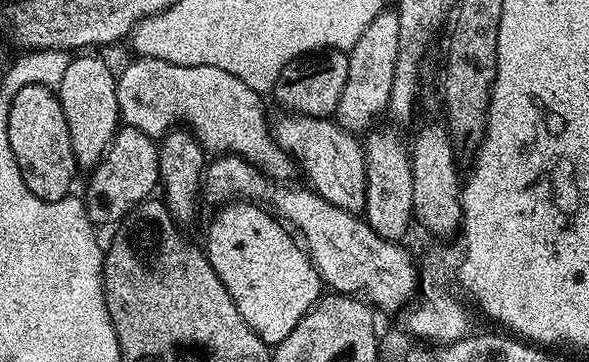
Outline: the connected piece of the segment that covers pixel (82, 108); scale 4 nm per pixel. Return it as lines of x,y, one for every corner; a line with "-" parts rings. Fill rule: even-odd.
87,51
72,56
65,67
65,75
61,75
61,83
57,86
57,96
69,123
69,139
73,143
75,163
84,171
90,171
99,164
103,153
115,138
116,129
121,125
115,86
116,70
111,70
101,58
94,57
91,53
94,52

